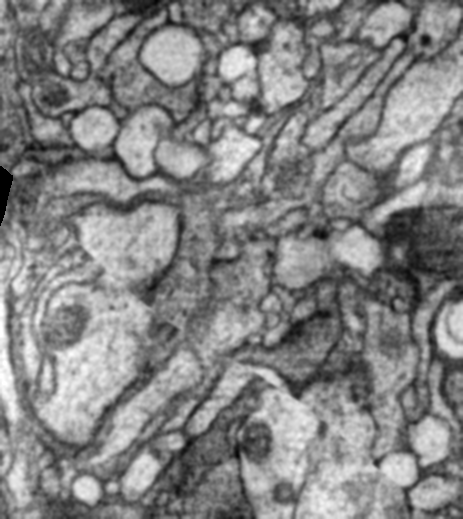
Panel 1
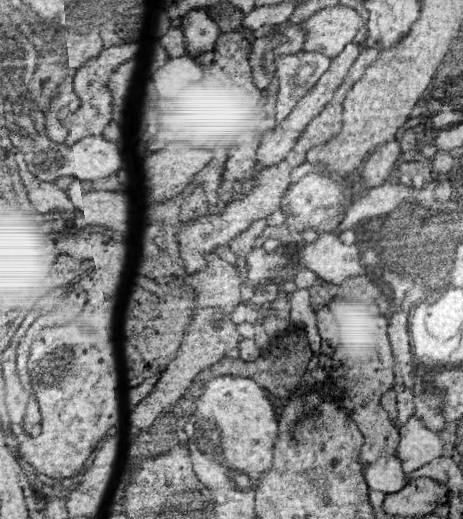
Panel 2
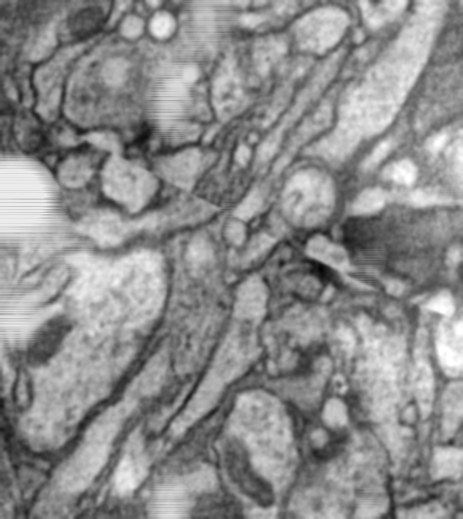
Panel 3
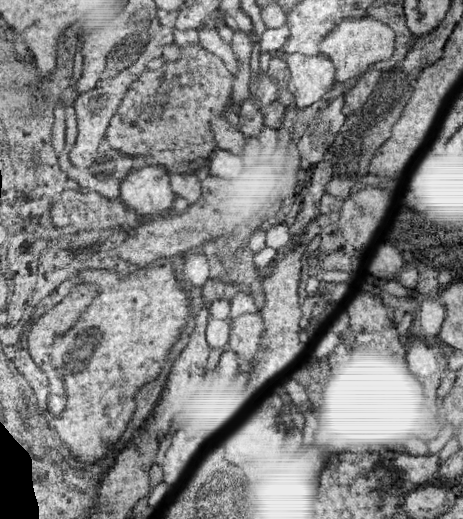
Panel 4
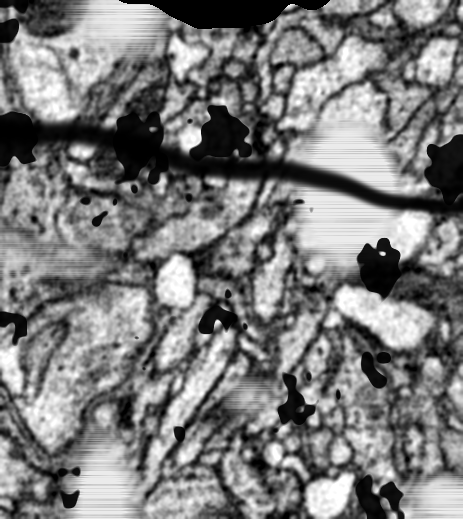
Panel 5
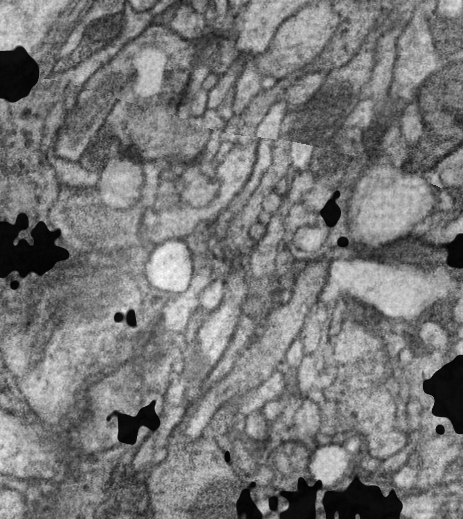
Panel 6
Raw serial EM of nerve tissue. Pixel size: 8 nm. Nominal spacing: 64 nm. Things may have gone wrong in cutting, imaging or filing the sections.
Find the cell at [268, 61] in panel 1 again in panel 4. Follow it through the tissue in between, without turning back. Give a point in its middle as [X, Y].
[273, 114]

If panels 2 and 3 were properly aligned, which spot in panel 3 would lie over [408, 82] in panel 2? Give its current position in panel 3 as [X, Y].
[398, 81]

